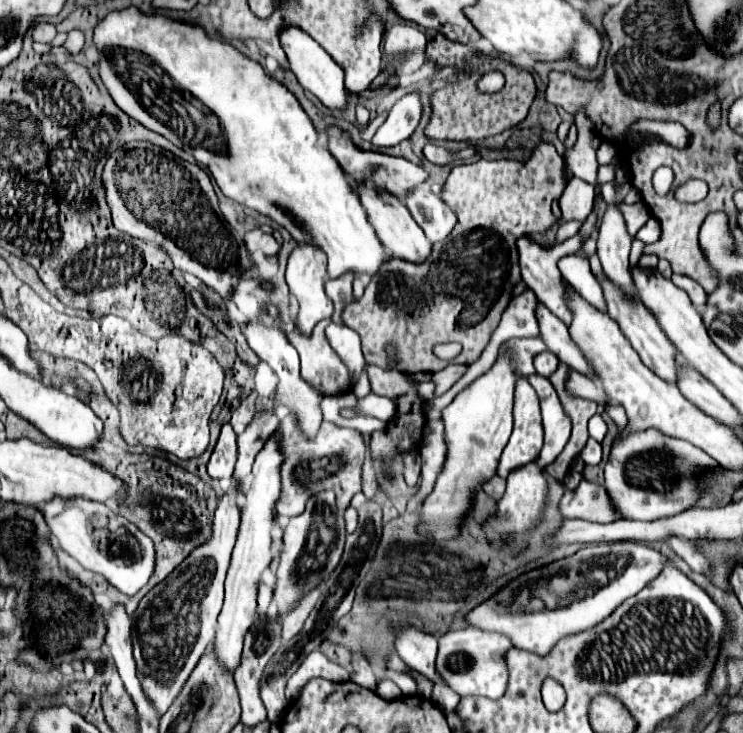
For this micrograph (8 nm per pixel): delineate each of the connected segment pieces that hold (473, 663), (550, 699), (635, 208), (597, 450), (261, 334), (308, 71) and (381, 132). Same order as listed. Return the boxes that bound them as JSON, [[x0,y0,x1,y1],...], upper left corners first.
[[437,627,513,699],[541,677,565,711],[619,201,651,238],[581,439,601,465],[241,319,321,437],[281,27,347,111],[371,93,421,147]]

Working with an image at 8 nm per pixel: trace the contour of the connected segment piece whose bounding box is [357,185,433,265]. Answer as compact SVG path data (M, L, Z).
M359 187L359 197L361 197L361 203L363 207L367 209L367 215L379 235L379 239L385 243L385 247L397 257L397 259L403 259L403 261L409 261L409 263L415 263L415 265L421 265L425 263L429 257L431 257L431 251L433 251L433 243L425 237L423 229L415 223L415 219L411 217L409 209L399 201L399 199L391 199L391 195L379 195L379 191L371 191L371 187Z

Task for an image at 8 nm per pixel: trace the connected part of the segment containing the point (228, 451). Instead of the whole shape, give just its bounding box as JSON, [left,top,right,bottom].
[207,423,237,479]

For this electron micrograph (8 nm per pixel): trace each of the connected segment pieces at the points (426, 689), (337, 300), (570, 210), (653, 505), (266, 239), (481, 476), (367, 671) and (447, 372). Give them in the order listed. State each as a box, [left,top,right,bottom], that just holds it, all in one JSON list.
[[409,671,433,699],[325,275,353,323],[559,177,595,223],[605,405,723,521],[245,229,281,255],[419,355,515,539],[351,653,377,691],[433,365,467,397]]

